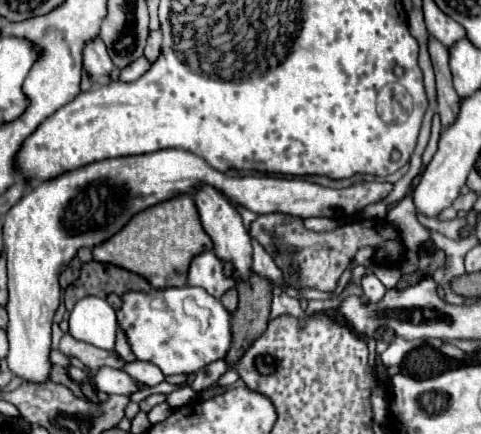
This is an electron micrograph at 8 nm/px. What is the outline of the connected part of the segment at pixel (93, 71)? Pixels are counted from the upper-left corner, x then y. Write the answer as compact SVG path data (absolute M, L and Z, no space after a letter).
M100 36L88 40L84 46L84 70L96 84L110 84L118 80L120 70L116 70L116 66L112 64Z

